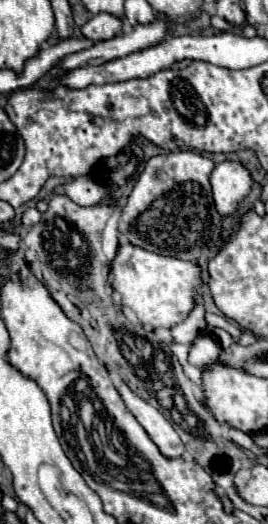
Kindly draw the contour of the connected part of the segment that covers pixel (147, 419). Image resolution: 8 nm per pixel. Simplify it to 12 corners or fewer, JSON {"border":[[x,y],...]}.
{"border":[[119,386],[159,452],[169,460],[185,458],[185,444],[157,408]]}

